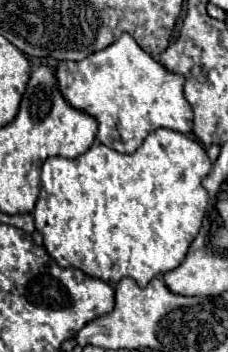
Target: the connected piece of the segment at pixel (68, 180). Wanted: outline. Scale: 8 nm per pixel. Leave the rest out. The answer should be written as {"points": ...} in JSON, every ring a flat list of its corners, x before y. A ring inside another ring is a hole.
{"points":[[156,129,152,131,142,147,134,153,134,155,122,155,118,151,114,151,112,147,106,147,102,143,94,143,86,153,74,157,74,159,64,159,64,157,48,157,44,163,42,163,42,187,40,187,40,197,36,201,36,207,32,211,32,217,34,217,34,223,36,223,36,229,42,233,44,237,44,247,46,251,52,255,52,259,60,265,60,267,76,267,80,271,84,271,86,275,90,277,98,277,102,281,112,281,112,283,118,283,118,279,122,277,132,277,140,287,146,287,148,281,154,277,154,275,160,275,160,273,166,273,166,271,172,271,174,267,178,267,182,263,182,259,186,257,186,251,192,243,192,239,196,237,200,225,202,225,202,219,206,215,206,205,208,205,208,191,202,187,202,179,210,173,212,169,212,163,204,151,204,147,192,139,190,135,184,135,184,133,176,133,176,131,170,131,170,129]]}

